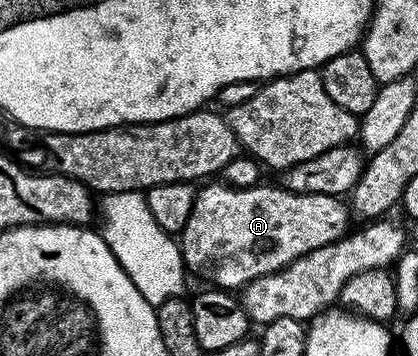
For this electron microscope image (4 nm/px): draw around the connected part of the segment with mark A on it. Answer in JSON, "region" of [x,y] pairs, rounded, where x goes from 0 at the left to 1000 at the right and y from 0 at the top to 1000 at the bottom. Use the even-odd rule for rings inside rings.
{"region":[[[490,511],[469,531],[457,612],[447,612],[447,635],[438,635],[428,657],[433,722],[459,772],[464,764],[502,787],[510,795],[502,801],[529,815],[577,815],[610,781],[670,764],[725,713],[744,713],[744,702],[763,702],[763,691],[797,685],[837,649],[840,584],[818,553],[715,545],[670,522],[651,528],[634,514],[617,511],[600,528],[555,528],[536,511]]]}

